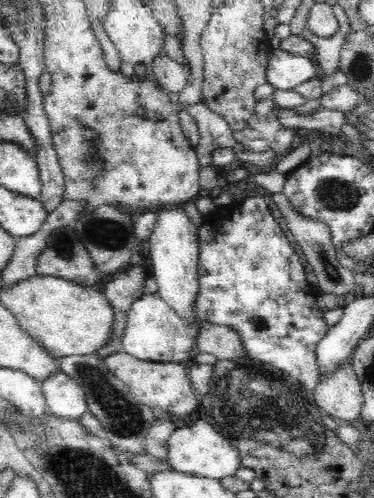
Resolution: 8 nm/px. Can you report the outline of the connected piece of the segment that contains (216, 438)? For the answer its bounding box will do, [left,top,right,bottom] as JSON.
[167,419,241,481]

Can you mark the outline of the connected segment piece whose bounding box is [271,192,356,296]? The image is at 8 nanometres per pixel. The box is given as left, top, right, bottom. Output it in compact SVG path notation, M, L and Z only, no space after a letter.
M281 193L272 194L272 200L277 205L282 218L285 219L288 230L292 233L294 239L298 242L297 244L302 247L302 252L306 256L306 261L311 265L312 272L316 275L318 280L318 286L322 293L334 294L334 296L342 296L342 294L348 294L348 292L354 291L354 285L356 284L354 279L354 273L348 271L346 267L343 267L338 262L338 250L332 245L332 239L330 239L330 231L326 225L318 223L318 221L312 221L312 219L302 219L298 217L292 206L288 201L288 198Z

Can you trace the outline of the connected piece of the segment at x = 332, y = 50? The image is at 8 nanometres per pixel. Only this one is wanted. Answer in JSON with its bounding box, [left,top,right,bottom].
[300,3,350,76]

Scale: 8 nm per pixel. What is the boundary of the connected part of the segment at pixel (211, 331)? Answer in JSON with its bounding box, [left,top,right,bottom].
[195,322,245,361]

